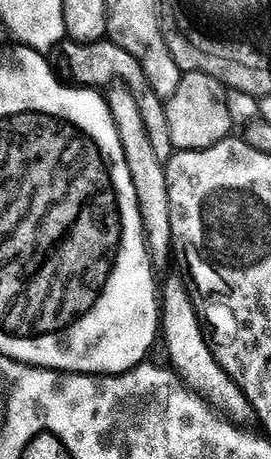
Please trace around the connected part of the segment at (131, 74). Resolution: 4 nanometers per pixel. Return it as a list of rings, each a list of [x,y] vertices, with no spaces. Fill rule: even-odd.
[[[106,39],[97,43],[88,44],[66,44],[65,55],[69,63],[72,79],[78,86],[90,87],[92,89],[103,89],[115,82],[122,83],[130,88],[133,101],[137,104],[137,110],[141,112],[141,119],[145,123],[149,143],[152,146],[156,162],[165,167],[175,150],[169,137],[167,110],[164,102],[156,95],[156,91],[148,83],[144,70],[132,54],[117,46],[112,40]]]

